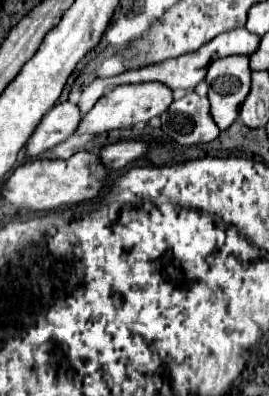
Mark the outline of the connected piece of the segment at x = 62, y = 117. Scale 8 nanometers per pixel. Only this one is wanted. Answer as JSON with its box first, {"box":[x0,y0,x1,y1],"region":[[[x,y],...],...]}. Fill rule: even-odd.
{"box":[20,101,80,159],"region":[[[70,101],[58,103],[42,117],[42,121],[26,141],[20,155],[24,159],[36,159],[42,151],[68,139],[78,123],[80,123],[80,111],[76,109],[76,105]]]}

